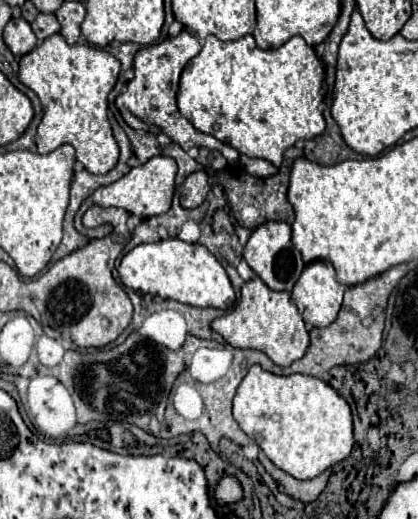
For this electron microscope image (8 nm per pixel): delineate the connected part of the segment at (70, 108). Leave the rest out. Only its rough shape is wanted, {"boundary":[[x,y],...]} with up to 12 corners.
{"boundary":[[52,34],[18,80],[44,116],[40,154],[62,144],[92,174],[118,162],[108,94],[120,62]]}

